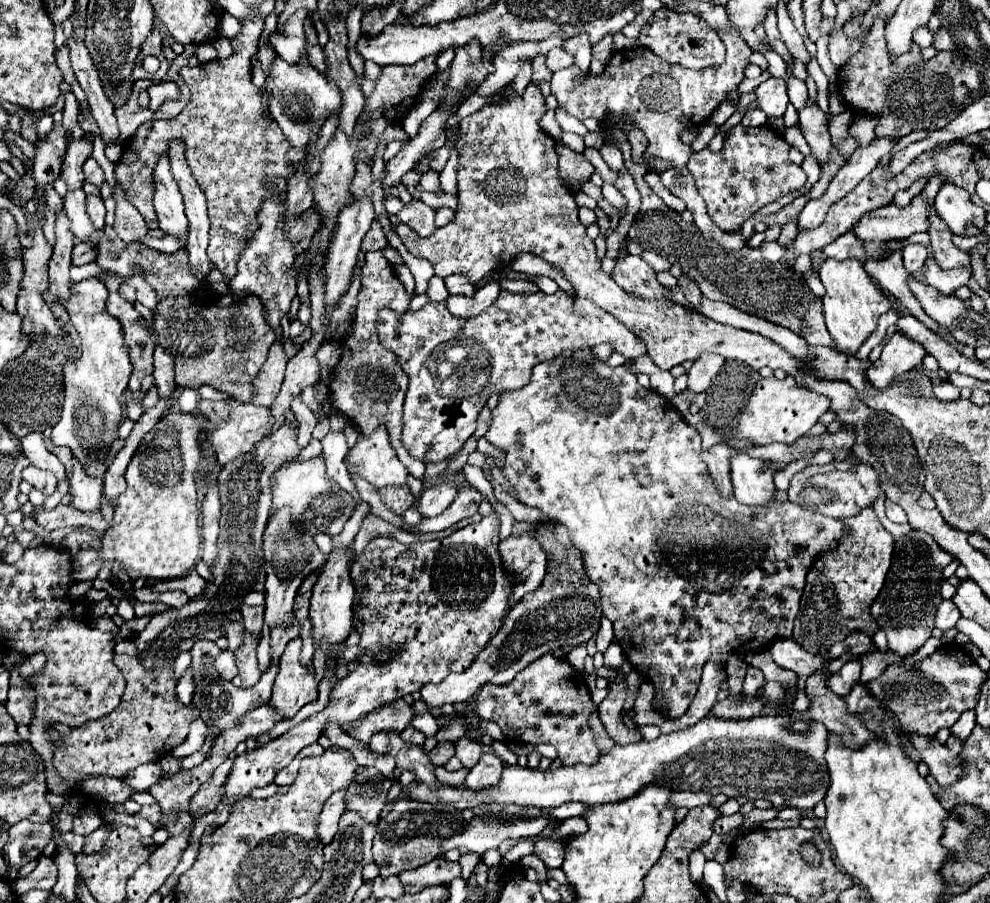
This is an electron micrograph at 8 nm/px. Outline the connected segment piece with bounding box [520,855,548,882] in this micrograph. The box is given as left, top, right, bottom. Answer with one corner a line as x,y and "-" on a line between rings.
535,855
523,856
520,860
520,863
524,866
527,864
529,868
532,868
536,871
538,878
541,882
546,882
547,879
547,870
544,863

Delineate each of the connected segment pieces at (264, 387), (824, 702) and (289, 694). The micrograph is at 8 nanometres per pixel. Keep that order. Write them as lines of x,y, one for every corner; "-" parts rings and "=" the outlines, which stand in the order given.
273,343
269,349
269,357
267,357
265,365
261,367
259,375
253,379
253,387
255,387
255,395
251,401
253,405
269,407
273,403
273,399
277,397
281,383
283,383
285,365
287,365
287,357
285,357
283,345
=
825,669
813,673
807,679
807,693
813,699
813,703
803,715
797,717
805,721
813,719
823,723
833,735
841,735
841,739
845,739
845,747
865,747
865,743
873,739
873,733
865,729
855,715
847,713
845,701
827,689
825,679
=
301,639
287,643
287,649
281,657
279,675
273,685
273,695
269,707
279,711
283,719
293,719
295,713
317,699
317,679
315,673
309,673
299,663

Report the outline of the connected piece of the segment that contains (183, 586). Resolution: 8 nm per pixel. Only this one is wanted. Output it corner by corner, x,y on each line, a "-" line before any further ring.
192,571
187,576
172,579
167,581
156,581
151,587
152,590
157,592
166,592
181,590
185,592
190,599
200,596
206,586
206,581
196,572

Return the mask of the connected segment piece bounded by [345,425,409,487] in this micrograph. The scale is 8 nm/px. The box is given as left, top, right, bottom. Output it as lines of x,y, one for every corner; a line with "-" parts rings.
379,425
369,435
359,435
355,447
349,449
345,463
351,465
359,477
375,487
403,485
409,475
405,465
391,449
383,425

